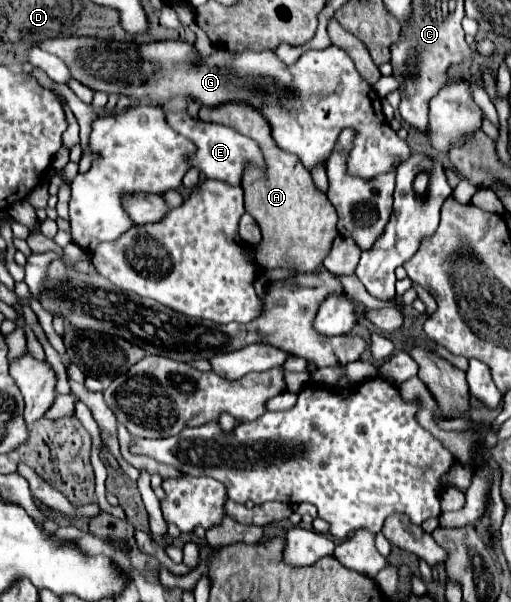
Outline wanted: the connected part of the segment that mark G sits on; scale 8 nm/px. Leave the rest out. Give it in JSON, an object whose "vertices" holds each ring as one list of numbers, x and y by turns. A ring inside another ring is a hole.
{"vertices":[[70,36,70,38,48,38,38,44,42,50,48,50,56,54,70,70,72,78,80,84,88,86,94,92,106,92,106,94,118,94,118,96,130,96,130,98,150,98,154,106,166,106,172,98,194,98,202,106,214,106,226,102,244,102,258,110,266,122,272,128,274,142,300,158,304,168,312,172,316,166,326,166,330,154,334,152,334,146,338,142,338,136,344,128,356,130,354,146,348,154,348,174,358,178,376,178,380,174,386,174,390,170,396,170,402,162,410,158,410,146,408,142,400,140,396,132,386,122,386,116,382,112,380,98,376,90,358,74,354,68,352,58,338,46,330,46,328,50,310,50,304,52,294,64,284,66,280,58,268,58,268,50,224,50,214,48,214,52,206,58,200,58,196,52,194,42,186,40,170,40,170,54,168,50,154,58,142,58,142,46,134,42,114,42,110,38,98,38,98,36]]}

